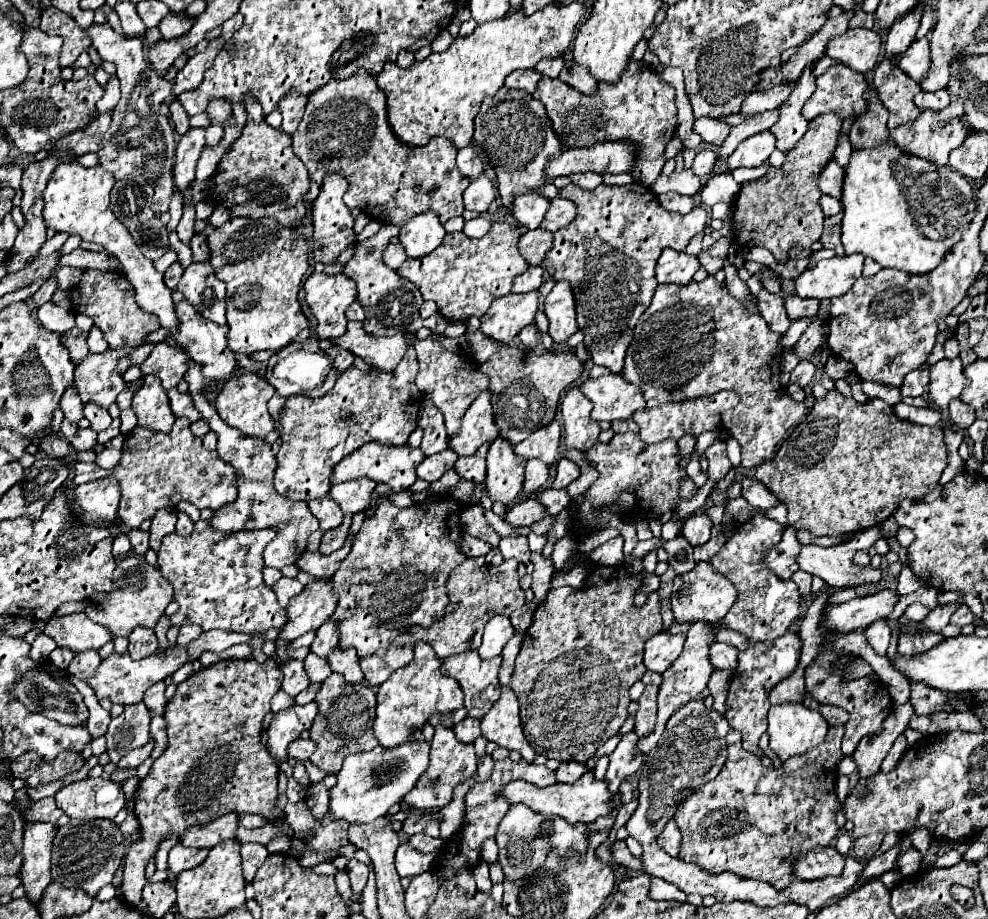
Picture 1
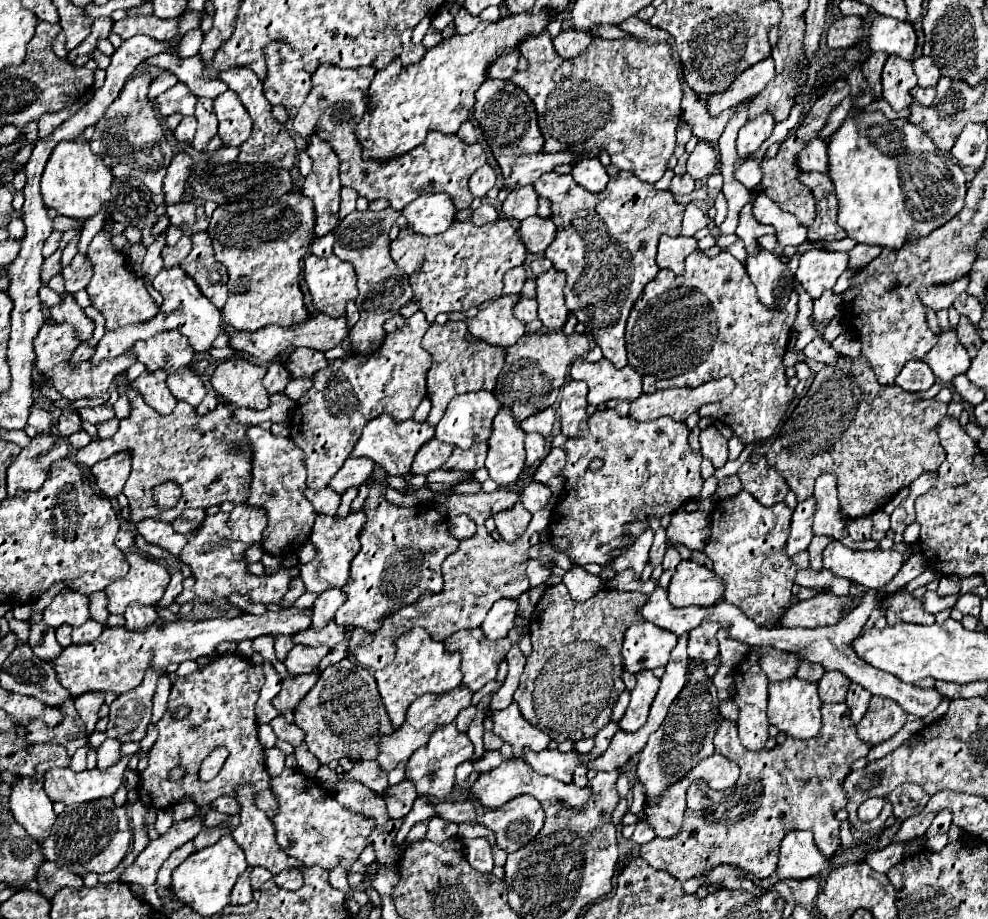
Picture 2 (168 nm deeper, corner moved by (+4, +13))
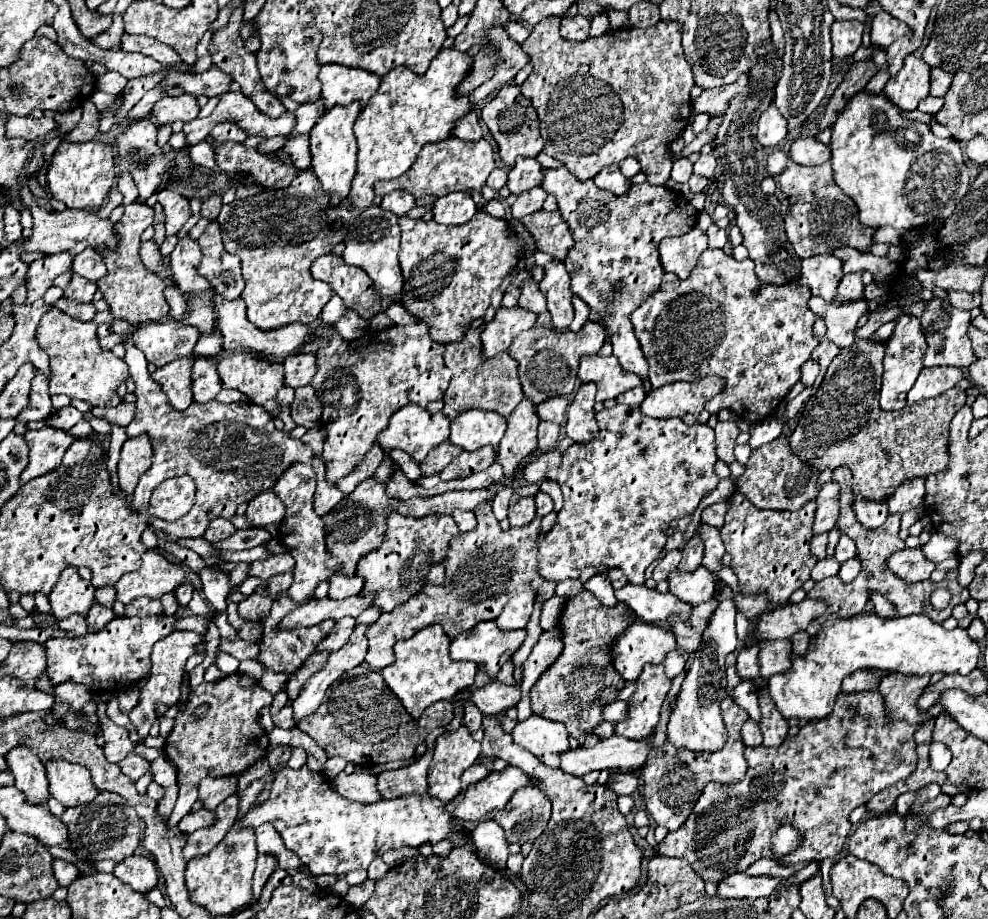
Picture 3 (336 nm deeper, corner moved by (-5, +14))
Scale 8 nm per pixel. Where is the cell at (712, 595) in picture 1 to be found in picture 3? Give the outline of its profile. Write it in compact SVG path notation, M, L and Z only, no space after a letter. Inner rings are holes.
M700 567L692 573L674 569L666 581L670 583L670 593L688 605L710 601L716 591L714 575L706 567Z

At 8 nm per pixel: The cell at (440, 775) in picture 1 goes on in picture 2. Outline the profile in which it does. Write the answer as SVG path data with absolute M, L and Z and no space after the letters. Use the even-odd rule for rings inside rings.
M451 722L451 724L445 724L445 726L439 726L435 728L435 732L431 732L429 736L429 742L425 748L417 750L407 766L405 766L405 776L415 784L417 792L421 796L427 796L427 798L433 798L433 800L443 800L451 788L453 788L453 782L455 782L455 768L469 760L473 754L473 744L471 740L467 738L467 734L459 732L457 726Z

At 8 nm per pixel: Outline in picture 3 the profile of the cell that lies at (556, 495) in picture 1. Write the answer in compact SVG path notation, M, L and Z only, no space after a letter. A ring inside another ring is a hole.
M536 493L536 513L538 517L544 517L552 511L552 499L546 493Z

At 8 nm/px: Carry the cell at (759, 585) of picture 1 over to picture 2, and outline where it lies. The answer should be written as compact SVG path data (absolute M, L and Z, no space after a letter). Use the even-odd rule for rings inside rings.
M745 490L717 502L711 510L711 540L703 552L711 558L713 570L725 580L723 600L741 608L759 626L779 618L793 600L791 588L797 568L785 554L791 514L793 510L783 502L767 508Z

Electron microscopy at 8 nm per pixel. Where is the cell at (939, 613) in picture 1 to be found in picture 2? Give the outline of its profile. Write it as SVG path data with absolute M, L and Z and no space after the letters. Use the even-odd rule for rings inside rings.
M943 576L941 582L939 582L939 588L937 588L937 594L939 594L941 598L957 594L957 592L959 592L959 590L957 590L957 582L959 582L959 576Z

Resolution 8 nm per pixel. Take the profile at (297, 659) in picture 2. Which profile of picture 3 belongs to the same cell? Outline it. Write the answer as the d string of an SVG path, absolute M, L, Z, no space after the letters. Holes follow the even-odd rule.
M344 617L342 621L336 621L336 625L328 633L328 637L324 637L324 641L318 645L318 649L338 651L348 641L348 637L354 631L354 627L356 627L356 619L354 617Z

